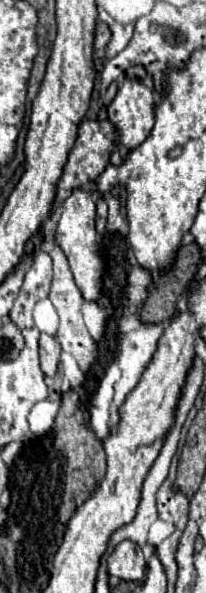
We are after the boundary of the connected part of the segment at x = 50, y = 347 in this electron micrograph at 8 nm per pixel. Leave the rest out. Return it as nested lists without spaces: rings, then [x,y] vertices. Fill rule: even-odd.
[[[42,333],[40,335],[40,365],[44,375],[54,377],[58,361],[60,361],[60,343],[54,337]]]

